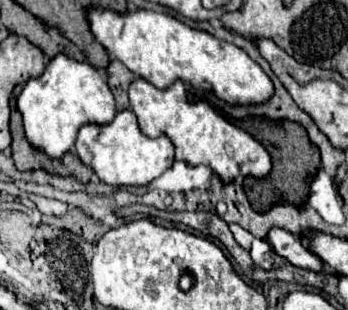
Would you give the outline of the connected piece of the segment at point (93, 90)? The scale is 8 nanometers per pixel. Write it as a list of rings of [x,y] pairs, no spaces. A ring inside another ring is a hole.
[[[63,53],[49,59],[39,77],[33,77],[25,83],[17,99],[17,109],[23,115],[23,127],[29,143],[51,159],[61,159],[73,147],[81,125],[109,123],[117,113],[105,71],[85,61],[73,61]]]

